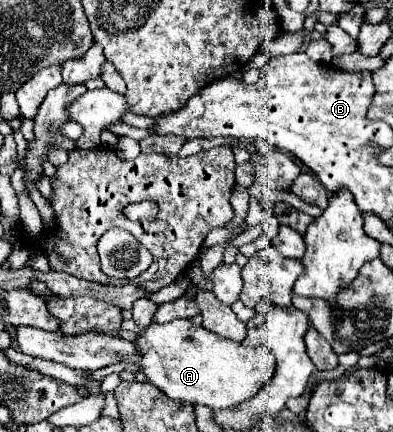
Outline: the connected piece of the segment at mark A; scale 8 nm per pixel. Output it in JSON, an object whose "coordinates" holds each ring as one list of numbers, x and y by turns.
{"coordinates":[[174,319,170,323,150,323,144,333,138,333,134,339,136,355,122,355,120,361,128,365,136,365,142,369,146,379,156,385,160,391,164,391,170,399,176,401,188,401,194,405,206,405,210,409,226,409,232,405,238,405,252,395,256,395,258,389,268,385,268,379,272,379,274,371,274,355,268,351,268,347,244,347,240,343,232,343,228,339,220,339,212,331,204,327,196,327,190,319]]}

